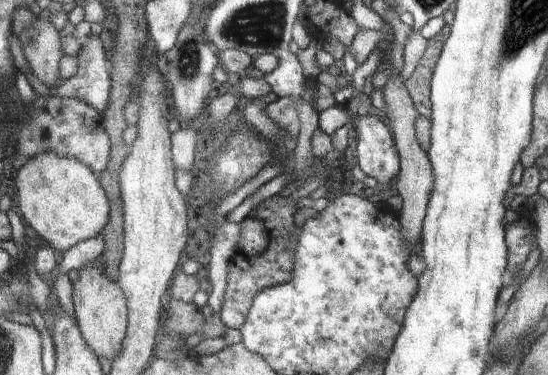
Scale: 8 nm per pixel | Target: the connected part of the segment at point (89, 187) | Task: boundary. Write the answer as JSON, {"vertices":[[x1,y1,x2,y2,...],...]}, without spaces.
{"vertices":[[42,152,28,160,16,179,23,217,54,249,68,251,104,233,111,215,110,198,100,176,80,158]]}

